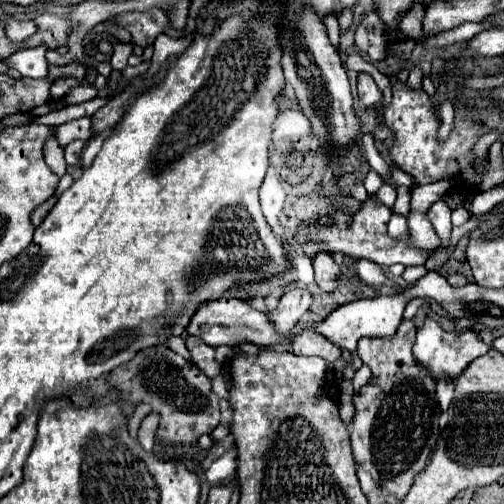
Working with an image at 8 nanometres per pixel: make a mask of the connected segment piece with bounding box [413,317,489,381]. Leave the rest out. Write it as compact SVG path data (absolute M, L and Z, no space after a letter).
M427 317L425 323L417 329L417 343L413 347L415 359L431 371L431 375L436 381L441 375L447 379L455 379L473 359L485 355L487 351L489 351L489 345L483 343L473 329L467 329L463 333L450 333L443 331L431 317Z

